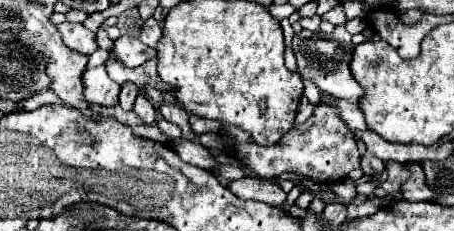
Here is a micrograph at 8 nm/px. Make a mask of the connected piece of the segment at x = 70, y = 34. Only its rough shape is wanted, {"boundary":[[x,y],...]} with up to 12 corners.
{"boundary":[[80,23],[58,25],[68,49],[90,57],[98,49],[96,33]]}

